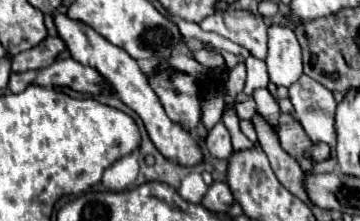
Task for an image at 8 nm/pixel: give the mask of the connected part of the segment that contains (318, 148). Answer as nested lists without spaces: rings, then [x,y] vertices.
[[[313,143],[311,147],[311,159],[317,163],[317,161],[323,161],[329,157],[329,145],[327,143]]]

